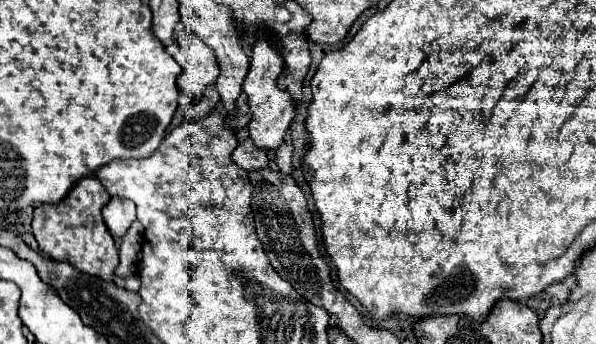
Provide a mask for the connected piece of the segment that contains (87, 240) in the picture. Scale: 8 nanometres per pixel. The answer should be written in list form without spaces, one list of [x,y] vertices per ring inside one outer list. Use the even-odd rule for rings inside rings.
[[[83,178],[59,204],[41,204],[35,208],[33,234],[39,248],[57,262],[69,262],[73,268],[97,276],[105,282],[115,282],[115,268],[119,266],[119,252],[109,234],[101,208],[109,196],[97,178]]]

